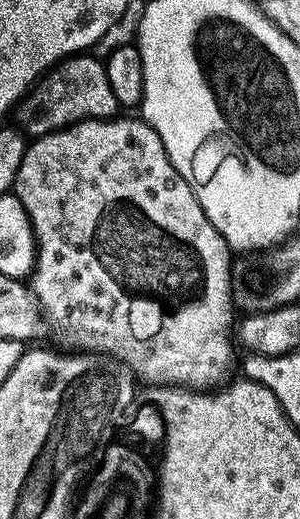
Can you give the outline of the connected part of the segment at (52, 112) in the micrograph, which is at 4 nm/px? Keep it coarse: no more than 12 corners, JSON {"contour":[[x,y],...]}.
{"contour":[[71,56],[16,107],[31,139],[113,118],[120,107],[99,59]]}

